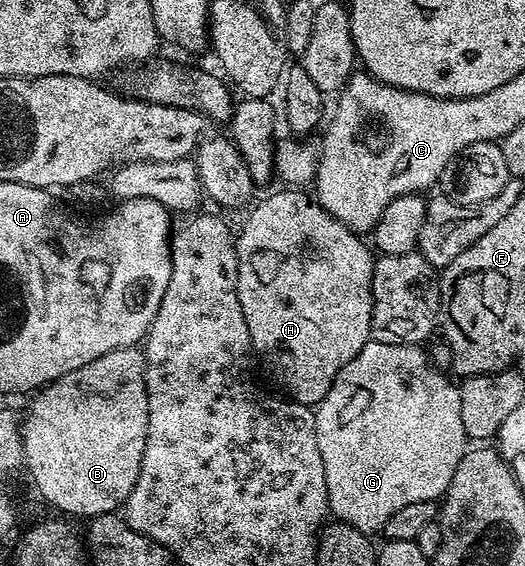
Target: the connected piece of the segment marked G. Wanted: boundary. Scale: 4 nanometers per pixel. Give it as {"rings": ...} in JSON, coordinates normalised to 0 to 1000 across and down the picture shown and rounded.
{"rings":[[[709,599],[638,663],[638,677],[600,723],[600,761],[623,839],[627,906],[657,928],[724,943],[737,917],[775,889],[846,880],[890,799],[878,689],[817,640],[802,610],[747,610]]]}

